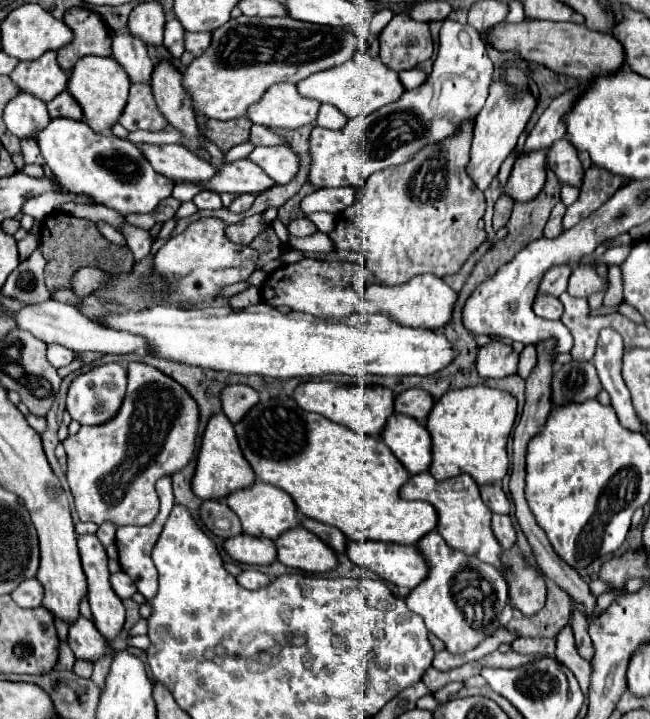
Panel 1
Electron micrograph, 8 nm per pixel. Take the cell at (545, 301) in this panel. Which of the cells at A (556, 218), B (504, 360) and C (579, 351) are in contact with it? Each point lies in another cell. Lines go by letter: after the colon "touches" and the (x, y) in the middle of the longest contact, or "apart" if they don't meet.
A: apart
B: apart
C: touches (562, 305)

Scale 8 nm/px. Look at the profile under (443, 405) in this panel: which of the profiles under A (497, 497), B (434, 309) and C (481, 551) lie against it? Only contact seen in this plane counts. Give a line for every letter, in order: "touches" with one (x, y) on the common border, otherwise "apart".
A: touches (490, 483)
B: apart
C: touches (454, 475)

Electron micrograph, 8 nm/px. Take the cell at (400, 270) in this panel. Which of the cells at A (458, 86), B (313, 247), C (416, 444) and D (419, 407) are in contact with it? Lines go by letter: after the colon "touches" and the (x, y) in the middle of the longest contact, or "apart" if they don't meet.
A: touches (415, 153)
B: touches (332, 242)
C: apart
D: apart

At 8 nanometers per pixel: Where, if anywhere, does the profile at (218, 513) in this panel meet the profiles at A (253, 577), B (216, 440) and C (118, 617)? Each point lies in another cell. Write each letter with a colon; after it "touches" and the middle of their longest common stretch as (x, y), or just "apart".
A: apart
B: touches (212, 499)
C: apart

